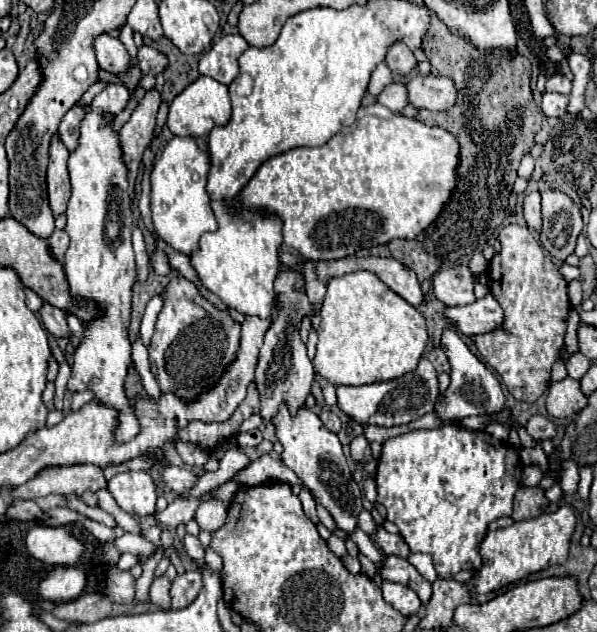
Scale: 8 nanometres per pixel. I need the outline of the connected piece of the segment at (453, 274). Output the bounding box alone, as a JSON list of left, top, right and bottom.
[434,265,474,307]

